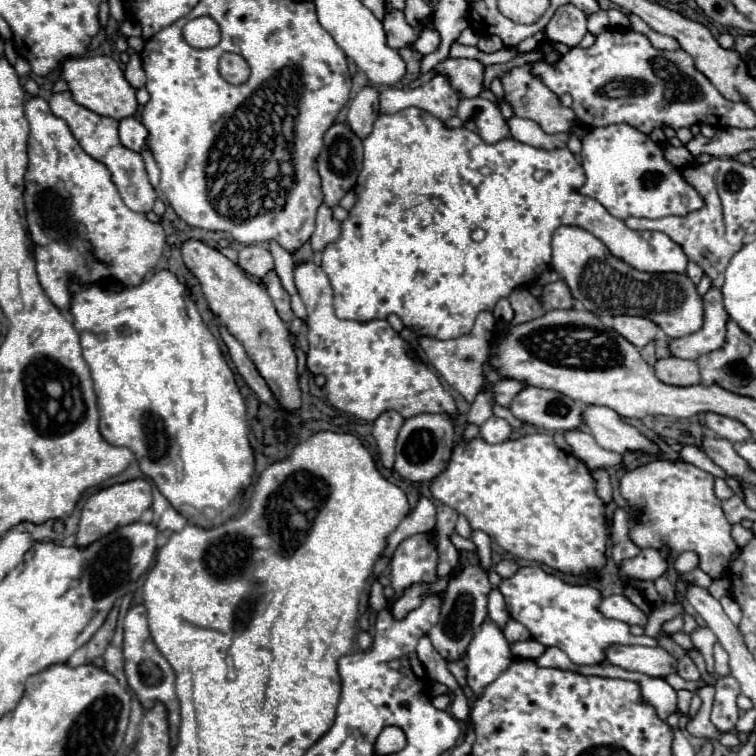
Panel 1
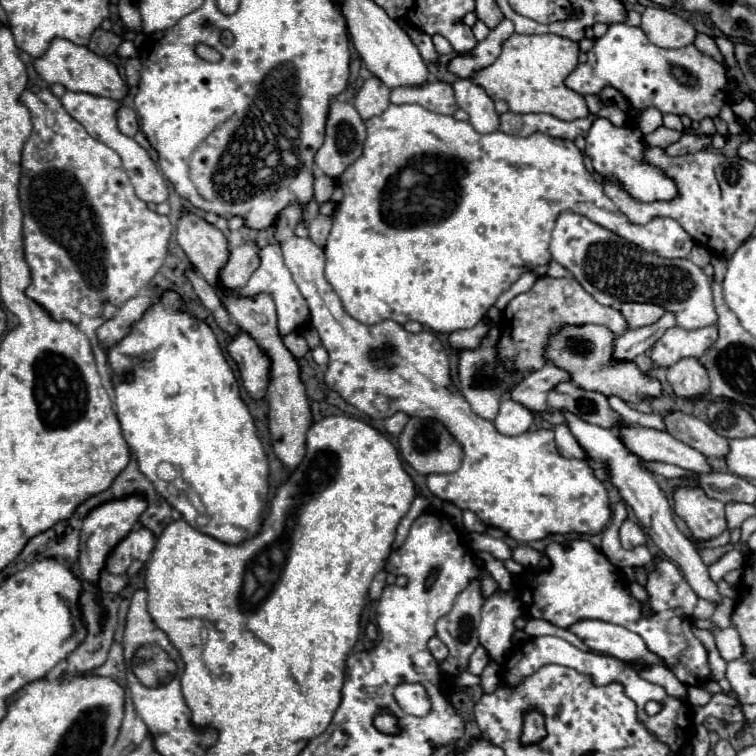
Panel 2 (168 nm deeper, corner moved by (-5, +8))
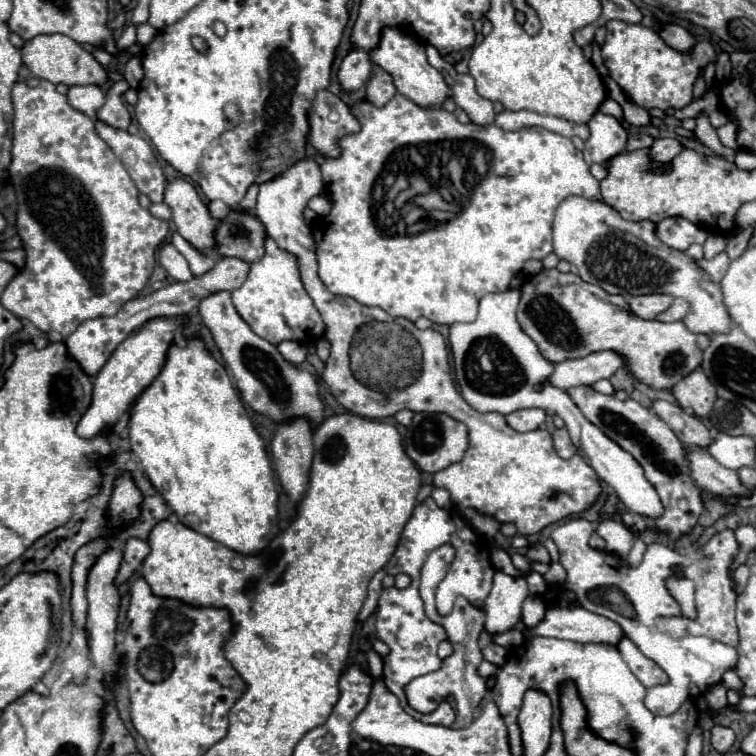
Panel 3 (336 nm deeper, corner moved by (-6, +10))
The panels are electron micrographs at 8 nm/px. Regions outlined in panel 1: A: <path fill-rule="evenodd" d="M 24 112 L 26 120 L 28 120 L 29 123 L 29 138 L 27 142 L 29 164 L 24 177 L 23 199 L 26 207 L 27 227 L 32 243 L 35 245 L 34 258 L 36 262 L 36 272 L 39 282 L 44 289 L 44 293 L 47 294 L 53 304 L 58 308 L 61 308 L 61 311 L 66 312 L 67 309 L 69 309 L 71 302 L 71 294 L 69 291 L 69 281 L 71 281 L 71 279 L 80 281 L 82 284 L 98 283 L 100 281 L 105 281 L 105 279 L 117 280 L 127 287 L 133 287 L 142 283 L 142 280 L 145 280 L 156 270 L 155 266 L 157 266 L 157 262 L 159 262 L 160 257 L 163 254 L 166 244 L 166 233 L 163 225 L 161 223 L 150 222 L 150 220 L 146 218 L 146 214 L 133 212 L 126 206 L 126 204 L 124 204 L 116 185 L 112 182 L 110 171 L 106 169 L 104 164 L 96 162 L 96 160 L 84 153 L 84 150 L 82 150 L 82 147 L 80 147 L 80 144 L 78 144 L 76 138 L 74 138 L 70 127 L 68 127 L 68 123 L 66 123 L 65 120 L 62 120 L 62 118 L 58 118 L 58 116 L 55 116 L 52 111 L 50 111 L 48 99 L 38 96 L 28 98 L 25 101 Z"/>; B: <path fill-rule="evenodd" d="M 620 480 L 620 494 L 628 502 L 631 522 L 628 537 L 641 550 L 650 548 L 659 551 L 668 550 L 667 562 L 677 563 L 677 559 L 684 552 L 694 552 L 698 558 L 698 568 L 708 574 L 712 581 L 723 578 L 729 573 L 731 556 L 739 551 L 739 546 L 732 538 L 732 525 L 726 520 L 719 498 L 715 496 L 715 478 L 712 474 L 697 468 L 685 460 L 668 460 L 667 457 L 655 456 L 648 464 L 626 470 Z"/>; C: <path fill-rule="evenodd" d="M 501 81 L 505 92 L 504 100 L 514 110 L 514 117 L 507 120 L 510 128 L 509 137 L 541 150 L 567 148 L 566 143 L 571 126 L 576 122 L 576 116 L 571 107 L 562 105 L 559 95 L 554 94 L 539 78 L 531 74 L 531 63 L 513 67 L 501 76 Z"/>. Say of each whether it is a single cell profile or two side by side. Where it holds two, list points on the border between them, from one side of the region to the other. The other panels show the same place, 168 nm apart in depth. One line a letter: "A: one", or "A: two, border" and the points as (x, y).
A: one
B: one
C: two, border (514, 115), (533, 119), (547, 133), (568, 133)

